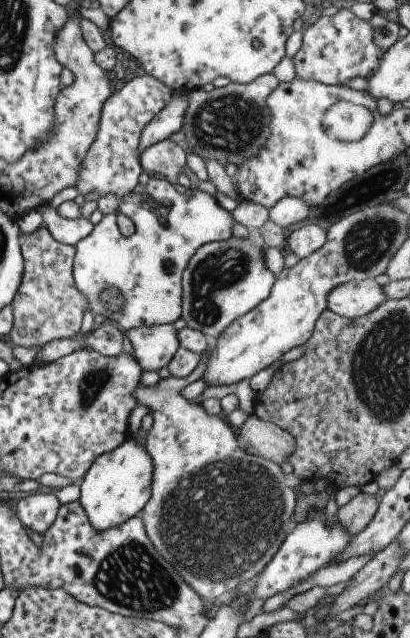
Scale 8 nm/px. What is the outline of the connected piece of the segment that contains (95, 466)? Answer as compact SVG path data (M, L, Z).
M131 435L111 452L101 454L78 482L79 502L97 532L105 532L113 526L121 526L129 518L139 515L151 498L153 482L153 462L145 446L139 444Z

